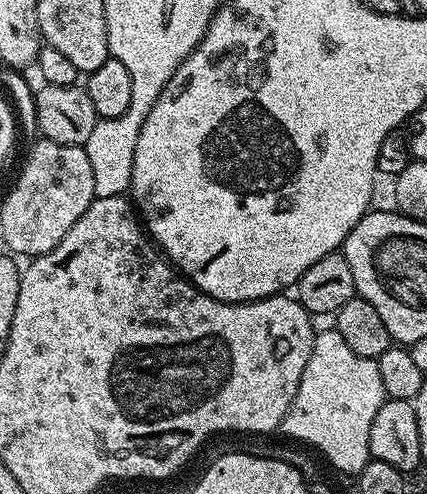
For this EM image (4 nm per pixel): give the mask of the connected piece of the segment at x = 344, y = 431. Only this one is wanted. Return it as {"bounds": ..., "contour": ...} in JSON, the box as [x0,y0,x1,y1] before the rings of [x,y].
{"bounds":[281,326,387,474],"contour":[[[329,326],[324,332],[323,329],[316,331],[313,350],[305,366],[305,374],[301,374],[301,386],[297,386],[297,394],[285,414],[281,432],[300,440],[303,444],[312,444],[337,471],[358,474],[361,470],[365,470],[365,466],[371,460],[369,434],[373,430],[373,418],[377,418],[377,410],[381,410],[386,399],[387,395],[381,386],[378,359],[355,354],[341,334]]]}

